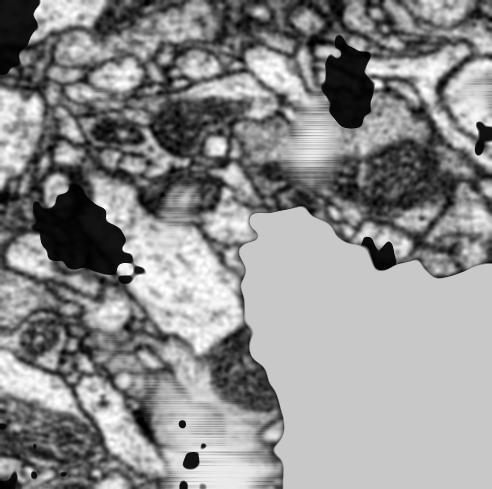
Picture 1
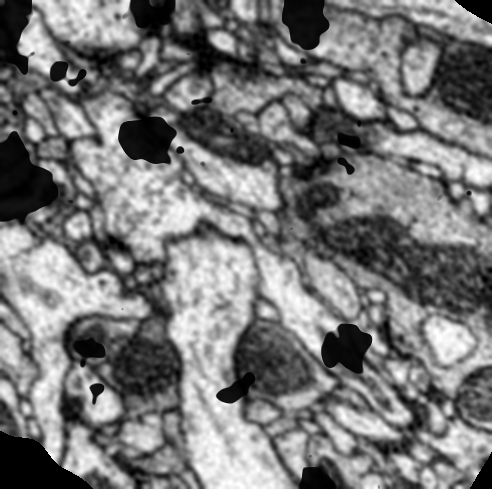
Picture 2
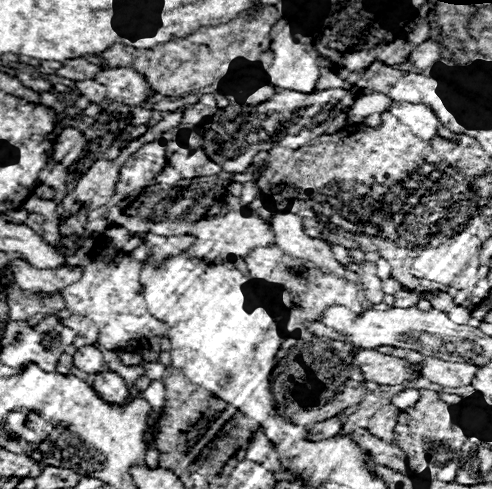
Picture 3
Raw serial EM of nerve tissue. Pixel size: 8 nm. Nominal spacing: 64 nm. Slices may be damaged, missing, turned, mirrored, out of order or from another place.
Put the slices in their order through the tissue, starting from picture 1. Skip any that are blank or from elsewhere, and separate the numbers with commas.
1, 3, 2

